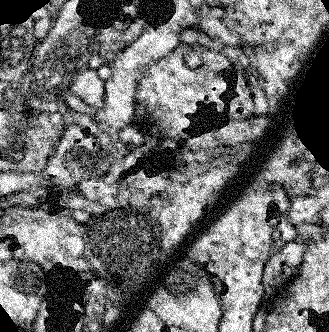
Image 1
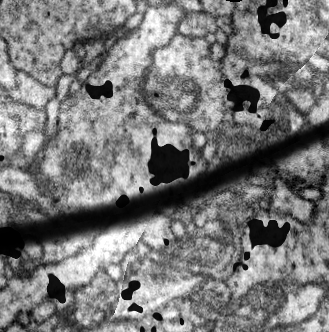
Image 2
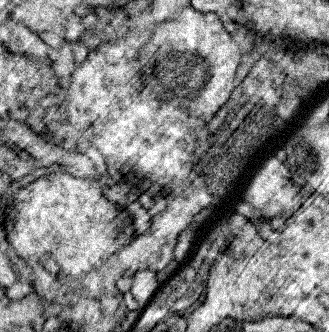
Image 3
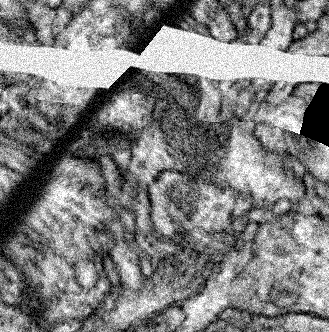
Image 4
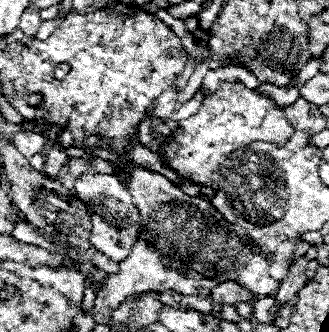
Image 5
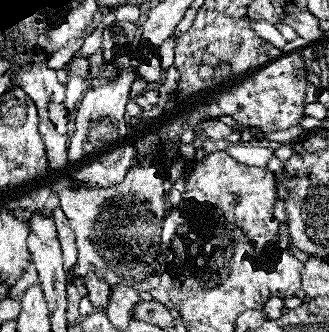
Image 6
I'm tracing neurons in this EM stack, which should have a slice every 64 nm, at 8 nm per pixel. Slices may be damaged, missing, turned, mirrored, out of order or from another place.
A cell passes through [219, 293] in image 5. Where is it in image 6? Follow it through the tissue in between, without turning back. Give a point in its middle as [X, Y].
[98, 292]

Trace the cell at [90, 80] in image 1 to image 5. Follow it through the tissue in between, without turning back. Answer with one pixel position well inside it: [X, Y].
[27, 143]

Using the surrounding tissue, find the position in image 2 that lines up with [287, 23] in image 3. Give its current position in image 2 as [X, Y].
[278, 49]

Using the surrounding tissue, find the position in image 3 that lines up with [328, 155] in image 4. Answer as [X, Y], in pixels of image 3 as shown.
[327, 167]

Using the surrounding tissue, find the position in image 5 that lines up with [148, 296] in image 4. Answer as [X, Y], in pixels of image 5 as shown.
[13, 157]

